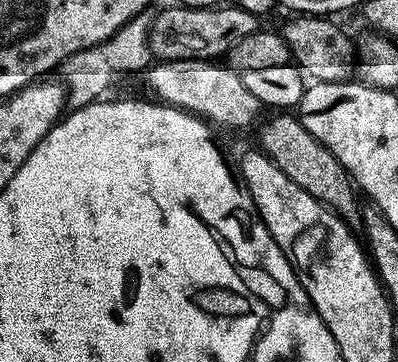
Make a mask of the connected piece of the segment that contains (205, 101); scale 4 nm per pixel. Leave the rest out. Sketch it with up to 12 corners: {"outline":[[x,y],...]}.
{"outline":[[163,60],[143,77],[162,104],[245,128],[263,112],[228,66]]}

